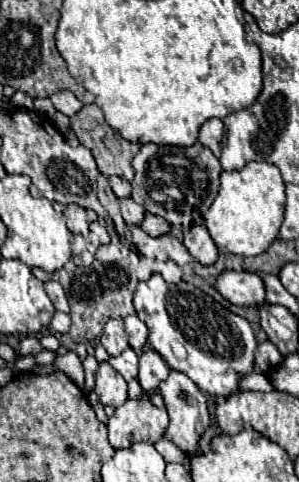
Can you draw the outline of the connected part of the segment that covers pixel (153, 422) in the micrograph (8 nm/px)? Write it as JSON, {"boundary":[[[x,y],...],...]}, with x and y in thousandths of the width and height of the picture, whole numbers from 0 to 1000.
{"boundary":[[[492,817],[465,830],[425,830],[358,876],[365,921],[391,934],[452,917],[525,917],[545,909],[559,876],[559,855],[505,842]]]}

